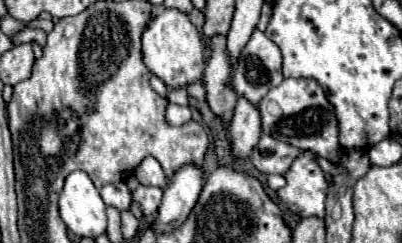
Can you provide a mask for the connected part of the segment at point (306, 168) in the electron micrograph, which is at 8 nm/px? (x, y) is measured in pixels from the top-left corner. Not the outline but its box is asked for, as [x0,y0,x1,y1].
[277,149,327,219]

